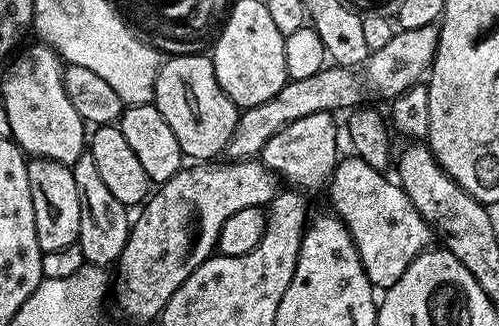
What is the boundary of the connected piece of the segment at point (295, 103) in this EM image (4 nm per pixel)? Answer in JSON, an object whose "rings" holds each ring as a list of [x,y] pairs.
{"rings":[[[329,64],[326,65],[324,70],[315,72],[315,76],[306,76],[303,80],[286,81],[285,86],[279,88],[279,92],[275,92],[275,96],[271,96],[271,100],[267,100],[258,106],[242,109],[237,119],[233,138],[229,141],[227,147],[228,157],[233,160],[256,159],[264,151],[265,145],[271,140],[271,136],[275,136],[275,132],[279,132],[287,124],[291,124],[303,116],[311,116],[315,112],[338,112],[337,110],[343,109],[344,106],[356,107],[360,103],[357,101],[361,98],[361,82],[353,74],[356,73],[352,69]]]}

